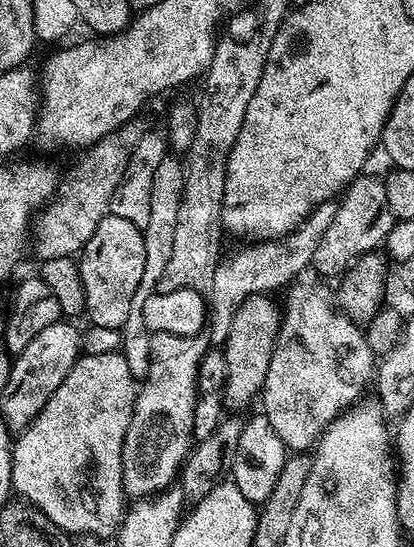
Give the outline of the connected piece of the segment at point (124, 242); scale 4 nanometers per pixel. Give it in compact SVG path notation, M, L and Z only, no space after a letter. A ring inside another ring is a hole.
M107 216L95 227L95 235L87 239L79 254L83 291L85 292L85 313L88 320L99 327L121 329L129 321L135 308L137 288L143 279L145 262L145 234L127 223L127 219Z

